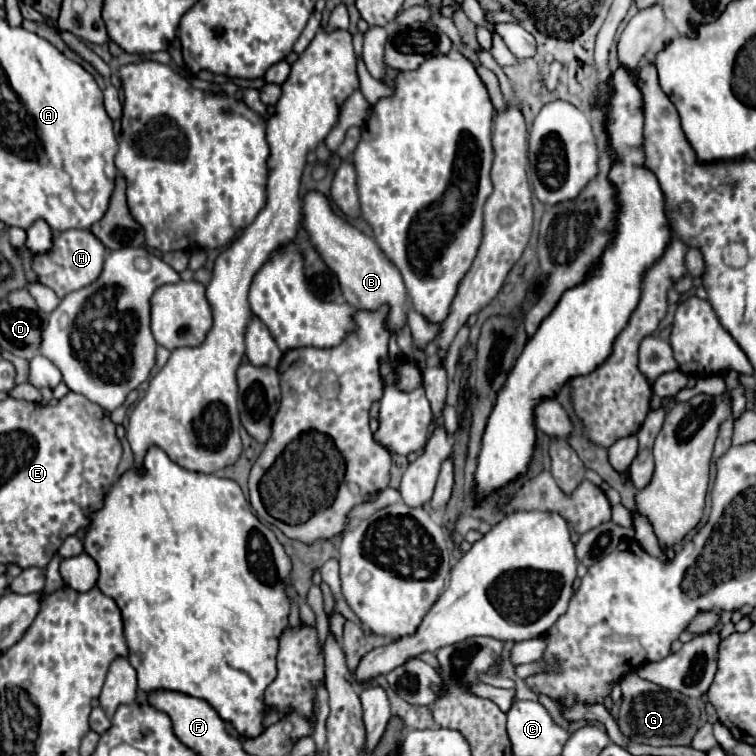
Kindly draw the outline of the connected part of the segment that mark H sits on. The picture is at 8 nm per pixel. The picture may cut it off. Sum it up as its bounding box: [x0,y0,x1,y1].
[33,230,105,298]

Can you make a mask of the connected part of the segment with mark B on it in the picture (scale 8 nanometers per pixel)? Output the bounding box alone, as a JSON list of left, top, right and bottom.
[303,192,407,334]

